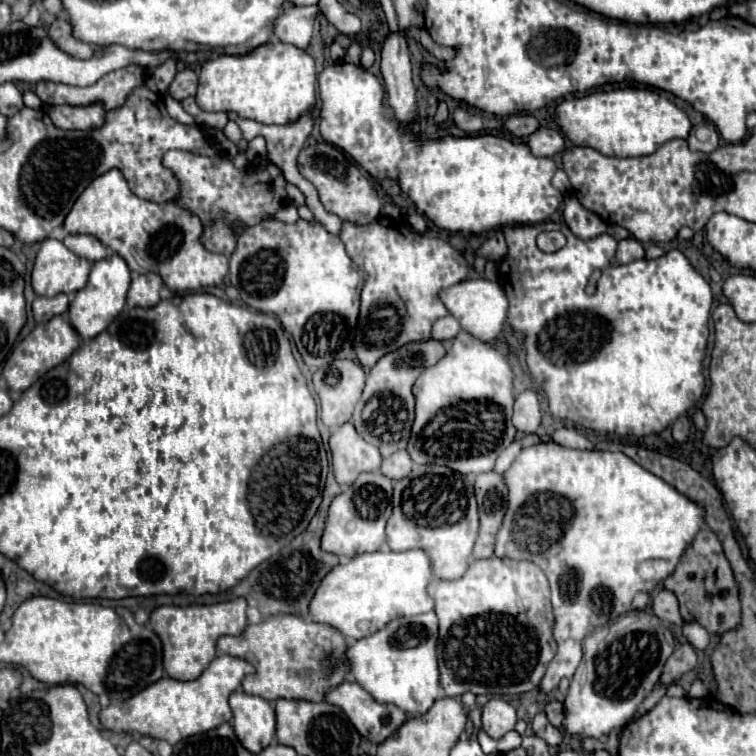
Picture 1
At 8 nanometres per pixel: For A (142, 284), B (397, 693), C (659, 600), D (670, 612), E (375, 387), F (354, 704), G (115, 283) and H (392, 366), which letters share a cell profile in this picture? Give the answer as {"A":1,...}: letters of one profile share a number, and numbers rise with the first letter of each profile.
{"A":1,"B":2,"C":3,"D":3,"E":4,"F":5,"G":6,"H":4}

